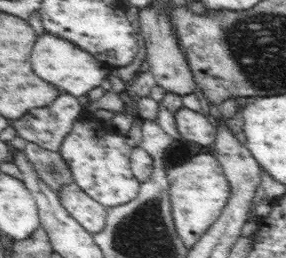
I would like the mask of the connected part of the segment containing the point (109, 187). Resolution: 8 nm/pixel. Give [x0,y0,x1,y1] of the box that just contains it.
[58,117,142,208]

